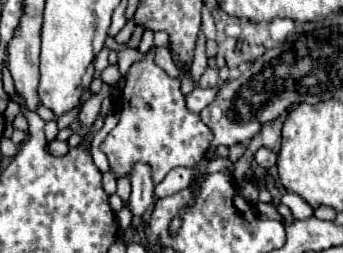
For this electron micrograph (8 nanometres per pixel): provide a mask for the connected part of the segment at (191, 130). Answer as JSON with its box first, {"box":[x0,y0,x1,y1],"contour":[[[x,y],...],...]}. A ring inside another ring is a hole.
{"box":[101,48,213,184],"contour":[[[151,48],[141,62],[135,62],[129,68],[127,86],[123,96],[117,98],[121,120],[101,142],[101,150],[109,158],[109,166],[115,176],[129,174],[131,166],[141,160],[153,168],[153,182],[159,184],[173,168],[197,166],[213,134],[201,122],[199,114],[191,114],[185,108],[185,96],[179,90],[181,80],[171,78],[163,68],[159,68],[153,62],[153,52],[155,50]]]}

